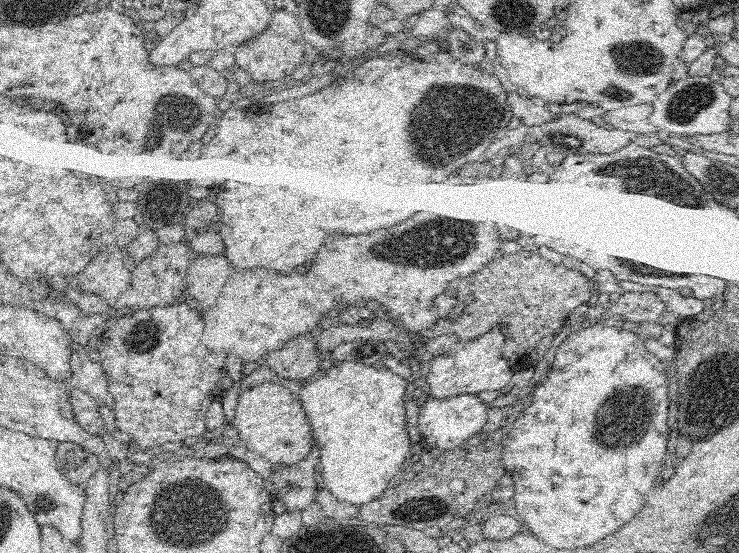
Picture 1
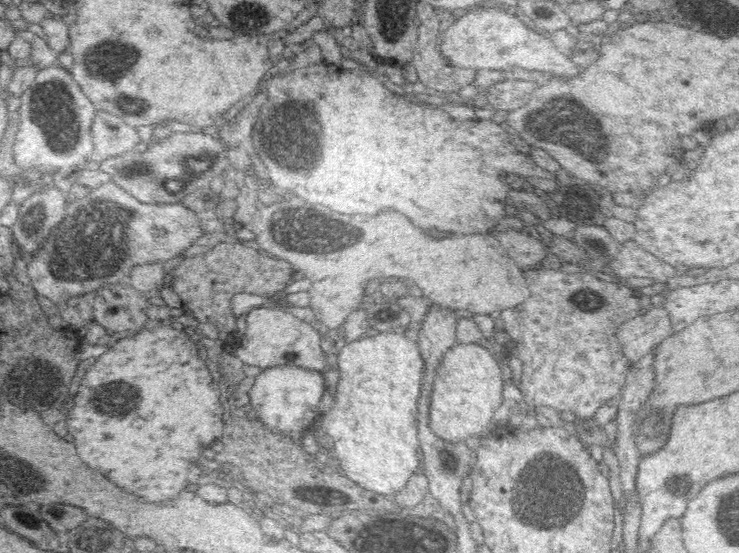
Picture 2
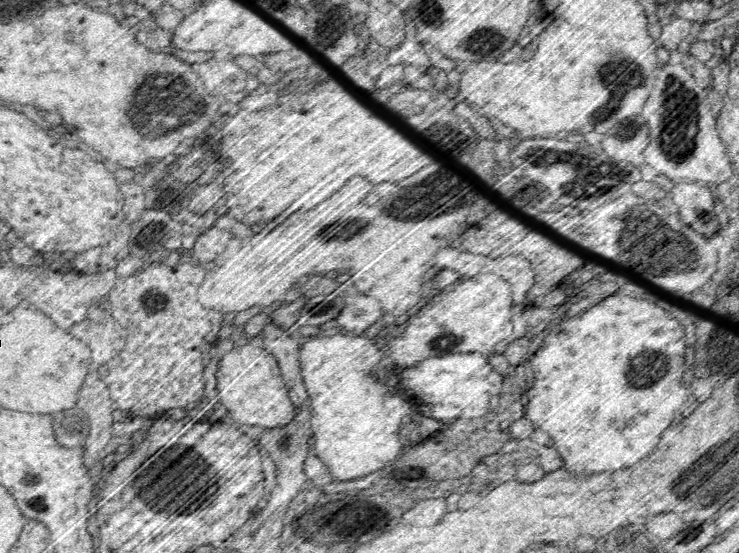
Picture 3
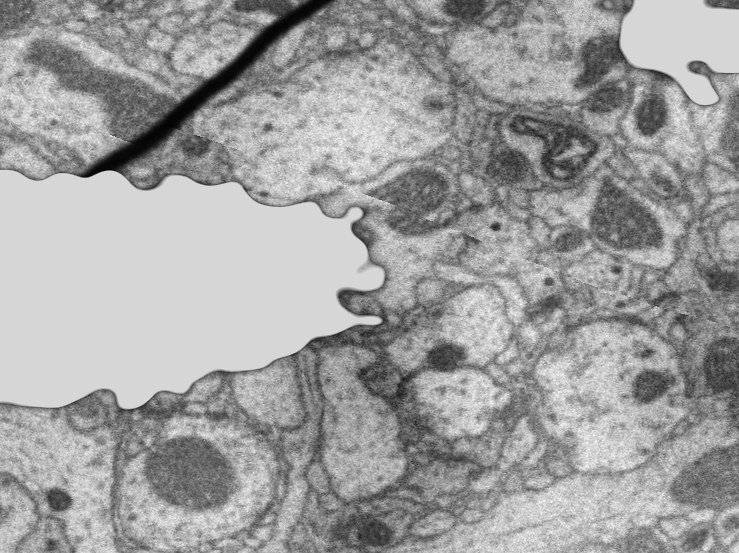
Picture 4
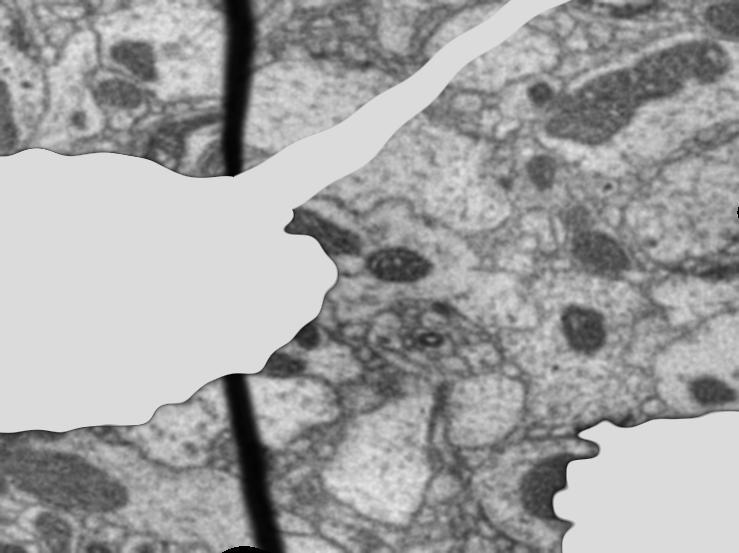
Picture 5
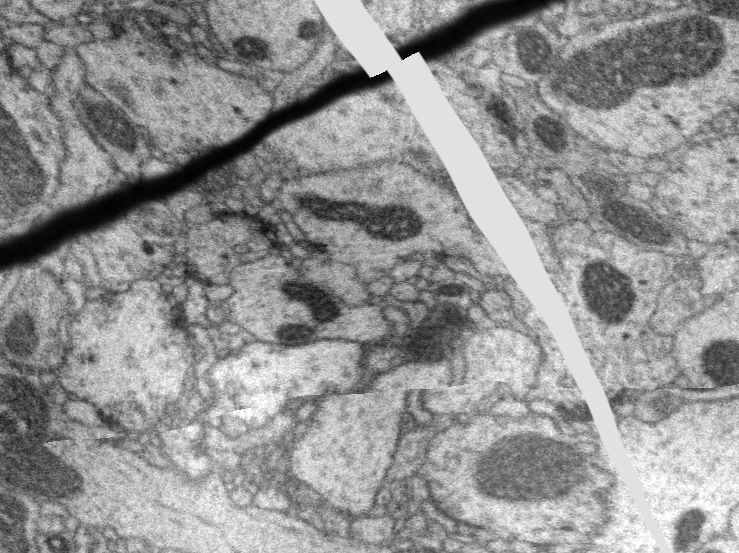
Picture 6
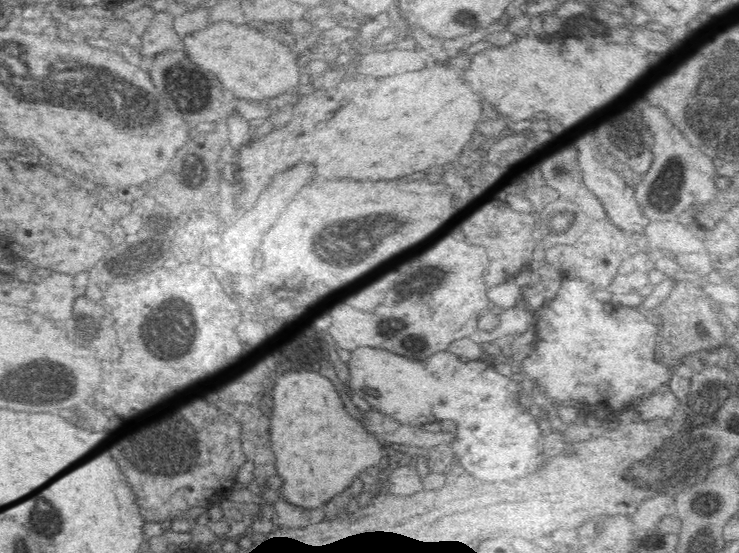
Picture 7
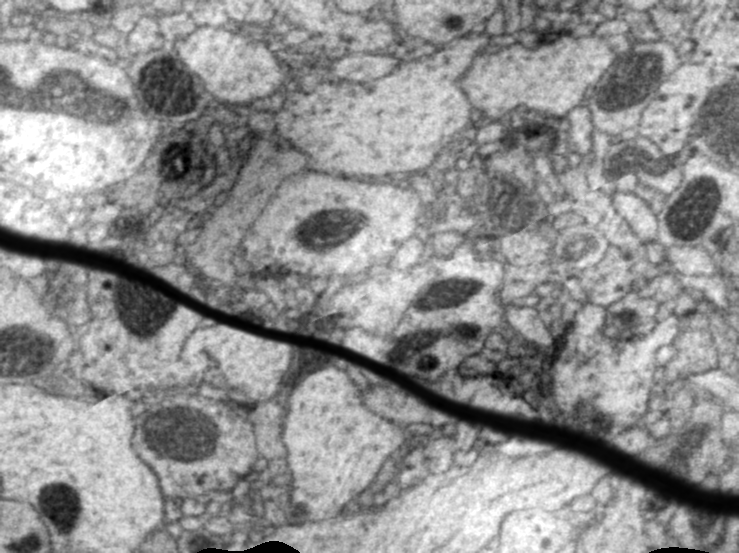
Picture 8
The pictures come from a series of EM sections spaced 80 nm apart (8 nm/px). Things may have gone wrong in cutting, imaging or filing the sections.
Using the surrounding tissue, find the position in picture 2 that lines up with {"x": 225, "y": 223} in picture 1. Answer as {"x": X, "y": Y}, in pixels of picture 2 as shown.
{"x": 499, "y": 207}

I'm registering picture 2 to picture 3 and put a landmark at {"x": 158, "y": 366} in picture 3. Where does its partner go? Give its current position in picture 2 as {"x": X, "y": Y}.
{"x": 573, "y": 357}

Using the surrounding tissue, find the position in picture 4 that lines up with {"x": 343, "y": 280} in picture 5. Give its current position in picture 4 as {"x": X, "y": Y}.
{"x": 396, "y": 254}

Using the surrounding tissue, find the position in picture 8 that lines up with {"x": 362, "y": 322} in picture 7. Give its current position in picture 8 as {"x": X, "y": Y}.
{"x": 381, "y": 345}

